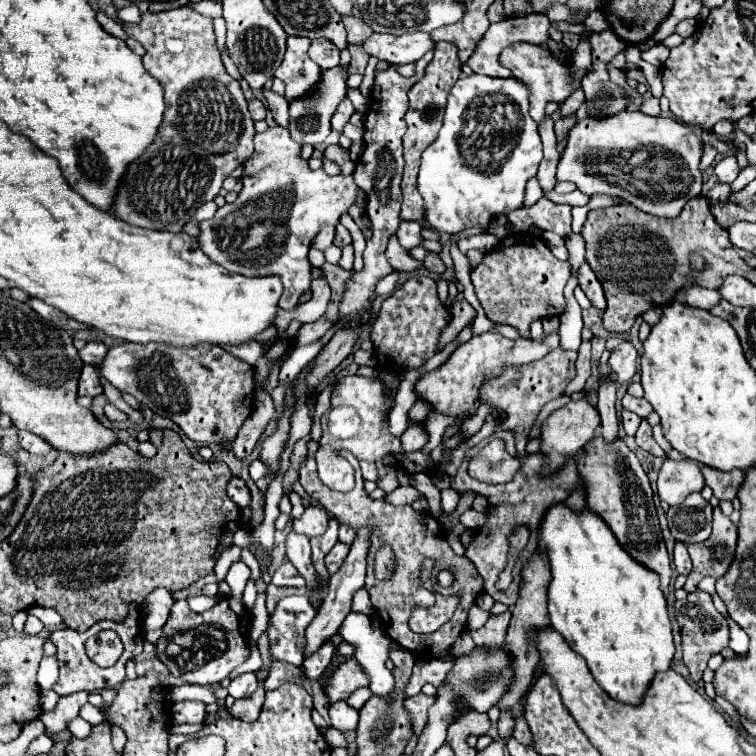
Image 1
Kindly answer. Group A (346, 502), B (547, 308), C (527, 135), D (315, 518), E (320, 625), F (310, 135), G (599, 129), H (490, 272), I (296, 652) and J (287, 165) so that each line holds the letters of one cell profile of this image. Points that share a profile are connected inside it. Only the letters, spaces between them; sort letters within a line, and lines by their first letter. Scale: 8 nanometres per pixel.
A
B H
C
D
E
F
G
I
J

